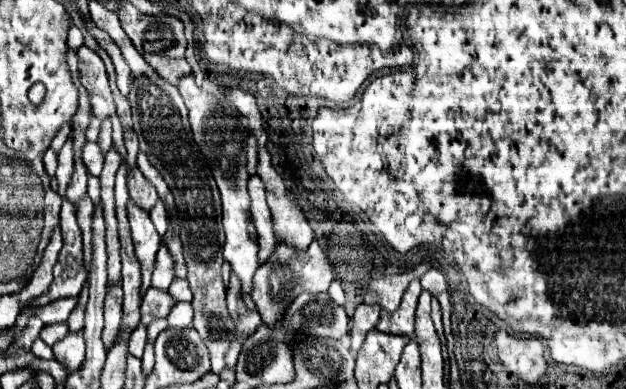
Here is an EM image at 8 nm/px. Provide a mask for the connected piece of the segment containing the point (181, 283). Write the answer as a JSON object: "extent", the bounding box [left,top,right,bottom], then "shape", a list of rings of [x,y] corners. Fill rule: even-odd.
{"extent":[168,278,192,302],"shape":[[[176,278],[176,280],[170,284],[168,292],[172,294],[174,300],[186,300],[186,302],[192,300],[192,292],[190,292],[190,288],[188,288],[188,280]]]}

